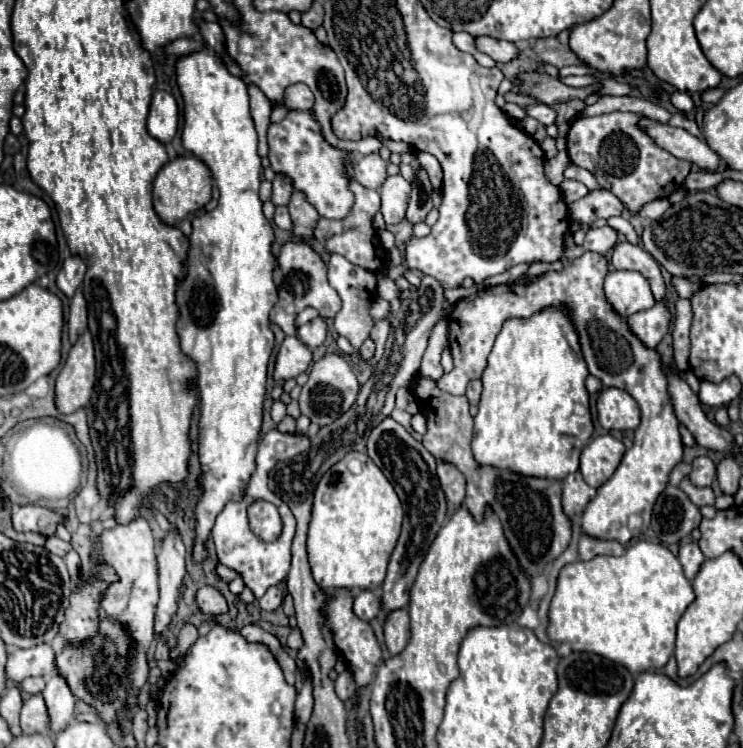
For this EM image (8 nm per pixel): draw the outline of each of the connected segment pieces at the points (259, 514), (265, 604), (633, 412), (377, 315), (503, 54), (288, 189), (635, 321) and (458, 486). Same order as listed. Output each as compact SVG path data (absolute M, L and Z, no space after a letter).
M255 503L249 509L249 523L253 533L263 541L273 541L281 533L281 521L275 505L271 503Z
M269 587L267 593L259 599L259 605L263 611L275 611L277 607L281 607L285 597L285 591L281 587Z
M607 387L599 393L597 417L599 417L599 425L607 431L637 429L641 423L639 407L635 399L627 391L615 387Z
M377 299L375 305L373 305L373 309L371 309L371 315L373 315L373 319L377 319L377 321L379 321L379 319L389 319L389 317L391 317L389 309L391 309L391 303L389 303L389 301Z
M477 37L475 45L481 53L489 55L497 63L509 63L509 61L519 57L519 49L509 41L499 41L499 39L493 39L493 37Z
M277 175L277 177L273 179L273 197L271 197L271 203L273 203L275 207L279 207L279 205L289 205L291 195L293 195L291 179L289 179L287 175Z
M663 297L661 301L655 301L655 305L647 311L633 313L627 317L627 323L631 325L631 331L647 345L647 347L657 347L657 343L667 335L671 327L671 309L669 309L669 299Z
M445 459L437 461L437 477L439 477L441 489L443 489L445 499L447 499L447 511L451 515L465 501L465 487L467 487L465 477L453 463L449 463Z

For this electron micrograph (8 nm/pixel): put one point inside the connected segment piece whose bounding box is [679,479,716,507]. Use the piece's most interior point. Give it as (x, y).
(700, 497)

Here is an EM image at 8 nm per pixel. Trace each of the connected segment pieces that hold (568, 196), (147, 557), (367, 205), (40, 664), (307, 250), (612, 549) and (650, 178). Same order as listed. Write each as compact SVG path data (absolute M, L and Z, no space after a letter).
M565 179L565 181L559 185L559 191L561 191L561 195L565 197L565 203L569 205L569 203L577 201L579 197L587 195L587 191L589 191L589 189L587 189L583 183L579 183L579 181L573 181L573 179Z
M139 517L129 525L115 525L111 529L103 529L95 535L89 559L93 565L109 565L117 573L117 581L111 583L101 595L101 609L105 615L123 623L131 637L135 639L135 655L133 655L133 673L129 683L129 693L137 693L149 677L147 667L147 647L155 639L153 633L153 617L159 601L159 575L157 575L157 553L155 553L155 537L149 527L149 521Z
M351 179L351 191L355 193L355 205L353 205L351 213L343 221L331 221L331 219L321 217L319 225L317 225L317 231L315 231L315 237L325 245L325 249L329 253L339 253L339 255L347 257L351 263L355 263L355 265L359 265L367 271L373 271L373 273L385 271L389 257L387 257L387 251L381 247L379 235L373 227L373 217L379 211L379 205L381 205L379 193L371 191L371 189L365 189L363 185L359 185L353 179Z
M37 645L31 649L15 649L9 653L5 673L11 681L21 683L25 677L39 675L51 677L55 673L55 653L49 645Z
M289 241L283 245L281 255L277 257L277 269L273 273L275 277L275 287L279 291L279 301L271 309L271 323L279 325L285 335L295 335L295 319L305 307L315 307L321 317L335 317L337 311L341 309L339 305L339 295L327 281L327 267L323 259L313 251L313 247L305 241Z
M581 535L579 539L579 559L589 561L597 555L623 555L625 547L617 541L599 541L587 535Z
M607 113L599 117L577 119L567 133L567 153L571 163L593 171L599 185L609 189L631 215L637 215L643 205L665 199L683 187L691 163L673 157L659 149L651 137L637 127L637 113Z

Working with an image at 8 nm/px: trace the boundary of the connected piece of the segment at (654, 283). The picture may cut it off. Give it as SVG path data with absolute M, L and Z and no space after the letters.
M619 241L613 247L611 263L615 265L615 269L641 271L649 279L655 299L661 299L665 295L665 283L661 277L661 269L659 265L655 265L655 261L651 261L651 257L647 257L647 251L643 247L633 245L629 241Z

